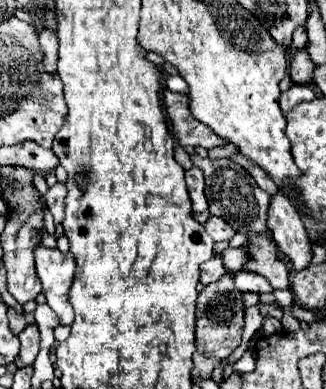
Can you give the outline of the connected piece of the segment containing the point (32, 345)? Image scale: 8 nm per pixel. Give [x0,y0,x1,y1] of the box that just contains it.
[16,325,40,367]

